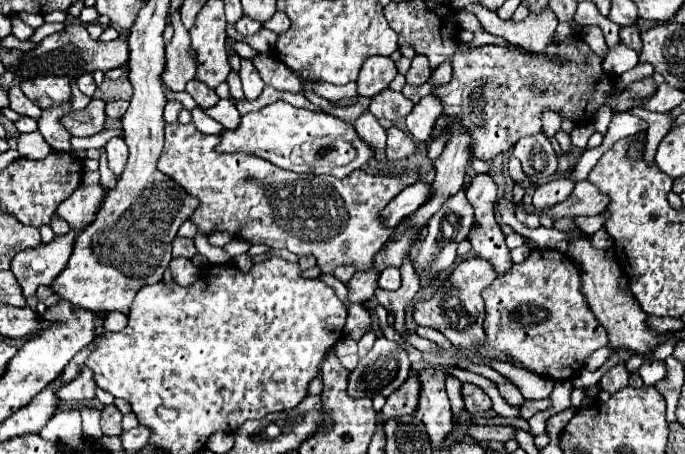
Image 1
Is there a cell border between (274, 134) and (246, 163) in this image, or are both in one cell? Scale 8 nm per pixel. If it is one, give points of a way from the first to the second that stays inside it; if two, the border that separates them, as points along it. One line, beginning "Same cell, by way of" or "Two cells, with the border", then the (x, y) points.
Two cells, with the border (220, 134), (219, 152), (254, 154), (259, 156), (259, 158), (268, 160), (271, 164), (275, 164), (275, 166), (279, 166), (279, 168), (292, 170)

